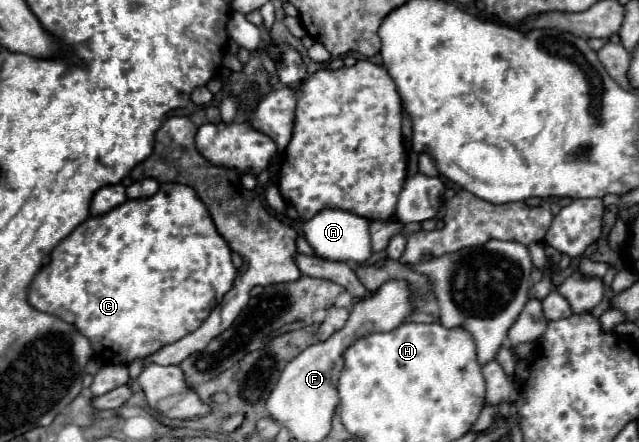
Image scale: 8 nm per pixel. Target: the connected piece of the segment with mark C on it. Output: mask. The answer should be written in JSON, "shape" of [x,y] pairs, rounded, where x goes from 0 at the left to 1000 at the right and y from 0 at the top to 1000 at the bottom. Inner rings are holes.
{"shape":[[[260,414],[250,423],[250,432],[232,450],[200,450],[194,464],[185,464],[182,473],[175,473],[166,486],[156,491],[138,491],[138,500],[131,500],[128,509],[122,509],[103,541],[97,541],[81,572],[94,572],[94,600],[91,600],[91,577],[81,577],[81,590],[63,609],[63,618],[56,622],[56,631],[47,645],[47,686],[50,695],[56,695],[59,704],[72,704],[72,708],[85,708],[91,717],[97,717],[100,726],[119,735],[125,744],[128,758],[135,758],[144,776],[147,790],[147,808],[160,821],[160,826],[178,826],[178,821],[194,821],[200,826],[207,812],[216,808],[232,808],[238,799],[244,799],[250,785],[266,781],[279,767],[285,767],[288,758],[300,753],[304,744],[310,744],[316,735],[316,726],[329,713],[329,704],[335,699],[338,686],[347,681],[351,663],[360,658],[366,631],[369,631],[369,604],[363,600],[363,581],[360,581],[360,559],[357,550],[347,541],[347,532],[338,523],[335,500],[329,491],[329,482],[322,477],[319,459],[307,446],[307,437],[291,423],[291,419],[279,419],[279,414]]]}

